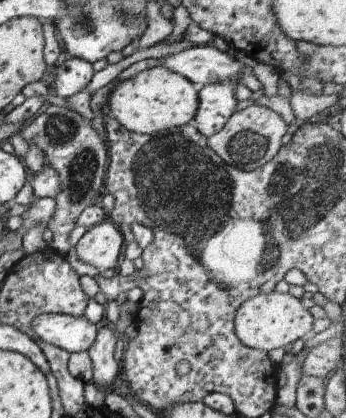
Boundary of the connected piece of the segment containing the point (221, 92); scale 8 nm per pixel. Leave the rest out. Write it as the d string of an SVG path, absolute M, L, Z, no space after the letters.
M237 81L212 83L199 88L199 107L192 123L197 131L206 138L211 137L225 127L229 117L237 109L235 89Z

